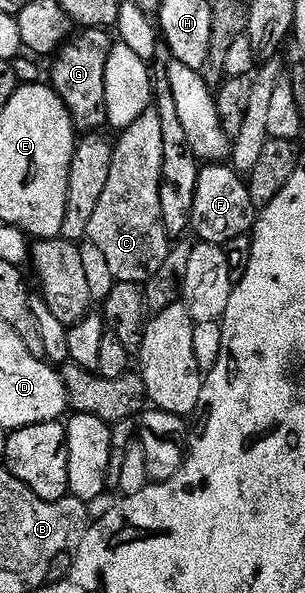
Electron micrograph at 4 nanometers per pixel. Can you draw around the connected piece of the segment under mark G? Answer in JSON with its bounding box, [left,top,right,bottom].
[48,28,112,134]

